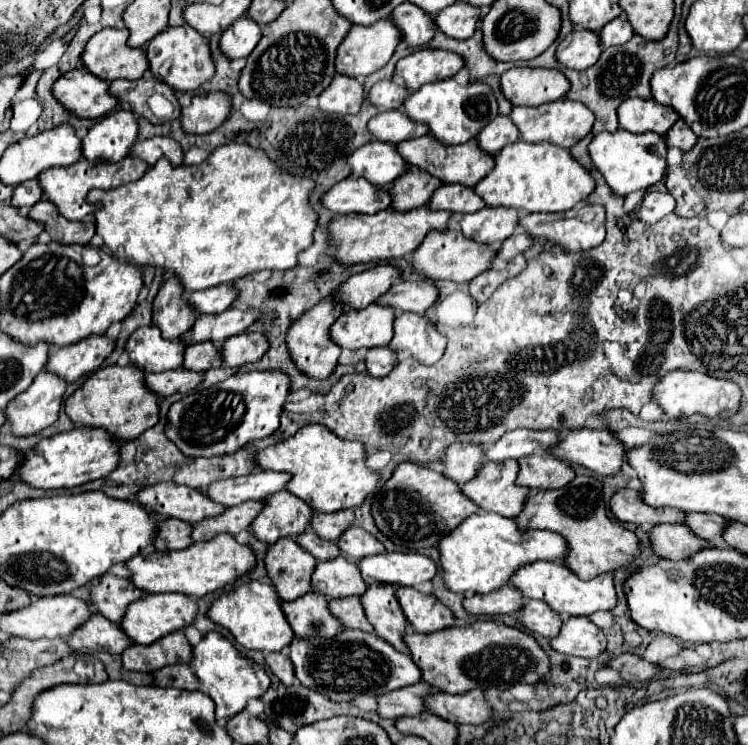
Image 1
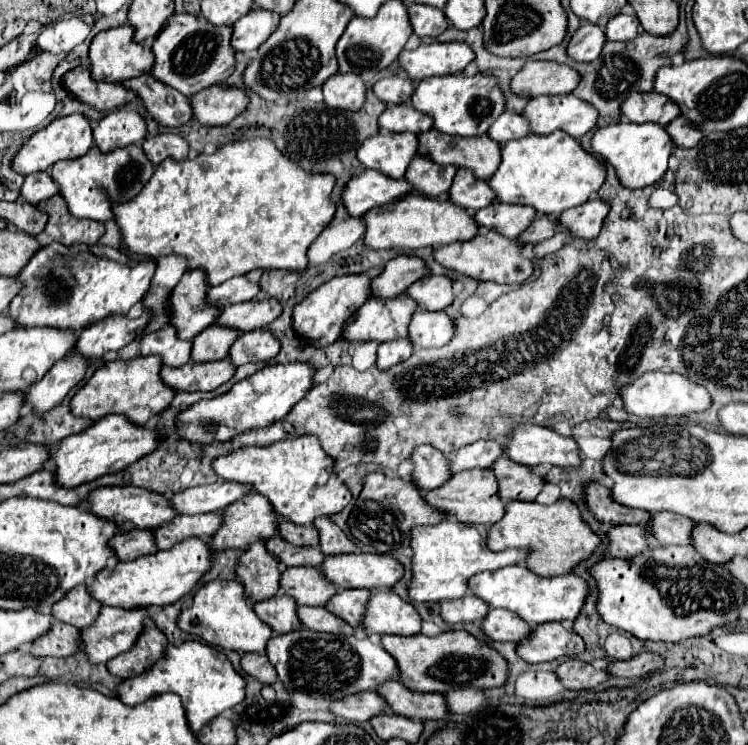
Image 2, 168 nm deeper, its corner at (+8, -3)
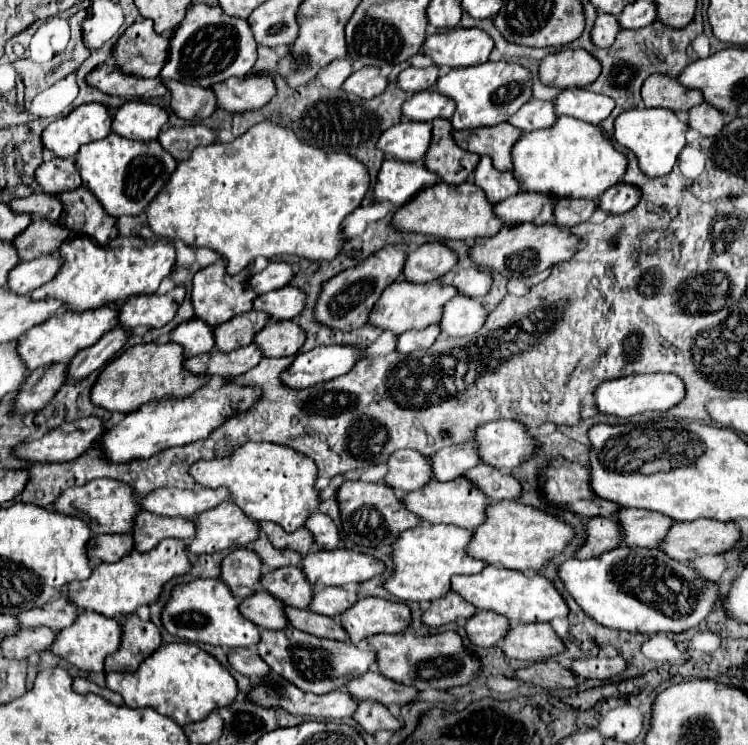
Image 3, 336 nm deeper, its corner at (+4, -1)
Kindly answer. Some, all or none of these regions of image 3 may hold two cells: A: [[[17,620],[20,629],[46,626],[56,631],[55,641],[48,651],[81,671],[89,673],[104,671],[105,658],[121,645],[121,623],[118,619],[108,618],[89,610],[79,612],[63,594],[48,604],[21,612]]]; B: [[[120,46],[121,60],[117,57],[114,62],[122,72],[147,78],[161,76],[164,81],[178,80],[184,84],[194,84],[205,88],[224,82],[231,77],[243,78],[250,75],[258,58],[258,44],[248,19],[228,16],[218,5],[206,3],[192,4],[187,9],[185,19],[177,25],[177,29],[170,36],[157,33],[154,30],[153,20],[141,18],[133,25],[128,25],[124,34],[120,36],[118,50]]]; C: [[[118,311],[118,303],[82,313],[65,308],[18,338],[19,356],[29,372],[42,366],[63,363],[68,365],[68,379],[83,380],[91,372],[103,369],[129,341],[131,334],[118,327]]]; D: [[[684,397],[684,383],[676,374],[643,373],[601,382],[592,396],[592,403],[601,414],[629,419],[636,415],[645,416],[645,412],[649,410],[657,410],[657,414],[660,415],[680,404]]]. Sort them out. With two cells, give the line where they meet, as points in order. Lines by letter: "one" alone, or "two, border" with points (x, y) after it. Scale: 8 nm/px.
A: two, border (79, 612), (67, 627), (56, 631)
B: two, border (170, 36), (166, 60), (160, 70), (160, 75)
C: two, border (117, 327), (107, 331), (97, 341), (79, 351), (68, 364)
D: one

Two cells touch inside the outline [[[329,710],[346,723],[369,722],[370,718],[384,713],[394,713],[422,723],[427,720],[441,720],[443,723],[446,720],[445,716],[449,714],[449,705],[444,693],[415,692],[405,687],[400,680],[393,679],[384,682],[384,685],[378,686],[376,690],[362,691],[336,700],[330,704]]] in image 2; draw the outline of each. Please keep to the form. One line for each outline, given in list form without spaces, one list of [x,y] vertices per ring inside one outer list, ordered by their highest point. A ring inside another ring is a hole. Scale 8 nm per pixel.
[[[398,679],[384,682],[377,692],[387,701],[390,713],[415,719],[415,721],[441,720],[445,722],[449,705],[444,693],[421,693],[409,690]]]
[[[376,690],[348,695],[330,704],[329,710],[346,723],[369,722],[375,715],[390,713],[387,701]]]

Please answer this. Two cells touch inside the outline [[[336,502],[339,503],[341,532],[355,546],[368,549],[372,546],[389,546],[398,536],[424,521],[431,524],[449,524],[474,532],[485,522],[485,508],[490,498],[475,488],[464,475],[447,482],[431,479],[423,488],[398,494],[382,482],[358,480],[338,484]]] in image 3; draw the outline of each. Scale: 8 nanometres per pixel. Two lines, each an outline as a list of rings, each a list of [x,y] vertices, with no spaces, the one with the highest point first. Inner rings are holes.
[[[464,475],[447,482],[437,482],[437,480],[431,479],[423,488],[401,493],[399,498],[404,508],[417,515],[421,522],[459,526],[472,533],[478,528],[478,525],[485,522],[485,508],[490,503],[490,498],[470,484]]]
[[[358,480],[338,484],[336,502],[339,503],[341,532],[355,546],[368,549],[372,546],[389,546],[398,536],[420,523],[417,515],[404,508],[399,494],[382,482],[363,482]]]

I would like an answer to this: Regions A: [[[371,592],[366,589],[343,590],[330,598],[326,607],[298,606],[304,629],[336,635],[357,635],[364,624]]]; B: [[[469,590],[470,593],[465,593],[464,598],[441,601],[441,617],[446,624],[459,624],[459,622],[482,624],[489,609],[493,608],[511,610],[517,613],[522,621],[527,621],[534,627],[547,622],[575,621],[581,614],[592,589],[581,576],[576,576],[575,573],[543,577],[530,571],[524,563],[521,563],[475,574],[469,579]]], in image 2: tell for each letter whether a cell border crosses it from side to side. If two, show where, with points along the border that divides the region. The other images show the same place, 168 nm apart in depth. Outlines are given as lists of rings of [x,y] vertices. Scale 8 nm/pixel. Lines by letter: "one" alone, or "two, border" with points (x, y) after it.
A: two, border (325, 608), (342, 617), (357, 631)
B: two, border (470, 593), (472, 592), (479, 596), (490, 608)

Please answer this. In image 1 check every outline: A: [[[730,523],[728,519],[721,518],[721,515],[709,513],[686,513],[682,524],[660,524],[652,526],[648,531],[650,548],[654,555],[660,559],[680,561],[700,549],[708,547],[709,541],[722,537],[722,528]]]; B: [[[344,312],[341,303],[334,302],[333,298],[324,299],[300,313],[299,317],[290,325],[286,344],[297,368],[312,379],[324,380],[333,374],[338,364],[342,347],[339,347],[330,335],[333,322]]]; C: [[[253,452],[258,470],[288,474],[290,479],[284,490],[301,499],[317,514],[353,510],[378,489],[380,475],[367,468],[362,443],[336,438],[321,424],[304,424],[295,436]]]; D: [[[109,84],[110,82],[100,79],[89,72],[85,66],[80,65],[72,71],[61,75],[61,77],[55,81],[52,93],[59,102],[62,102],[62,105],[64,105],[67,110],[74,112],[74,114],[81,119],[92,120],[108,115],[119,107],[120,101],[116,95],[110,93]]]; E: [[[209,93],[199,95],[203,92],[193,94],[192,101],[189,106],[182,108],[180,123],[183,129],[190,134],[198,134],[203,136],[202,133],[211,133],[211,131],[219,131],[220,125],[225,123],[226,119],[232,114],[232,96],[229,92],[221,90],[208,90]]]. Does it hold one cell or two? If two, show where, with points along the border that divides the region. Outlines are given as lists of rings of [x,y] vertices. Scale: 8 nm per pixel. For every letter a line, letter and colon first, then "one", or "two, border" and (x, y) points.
A: two, border (683, 522), (691, 533), (708, 542)
B: one
C: one
D: one
E: one

